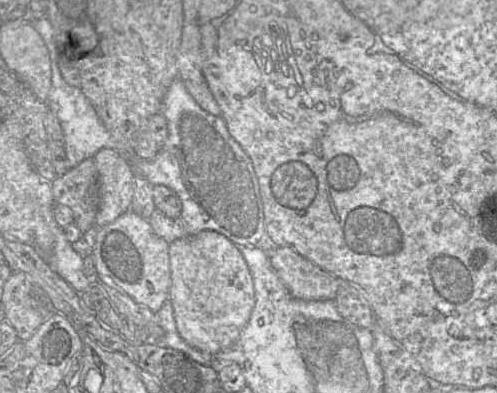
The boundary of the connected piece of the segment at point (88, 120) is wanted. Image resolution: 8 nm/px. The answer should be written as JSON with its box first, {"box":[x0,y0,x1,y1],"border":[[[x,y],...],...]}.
{"box":[31,17,118,170],"border":[[[48,17],[34,20],[31,24],[41,35],[49,52],[52,85],[46,103],[48,109],[57,117],[62,126],[67,157],[67,168],[70,170],[76,167],[83,160],[92,158],[103,148],[110,148],[117,151],[118,144],[111,137],[87,97],[79,88],[69,85],[63,79],[58,66],[59,48],[57,47],[54,30]]]}

